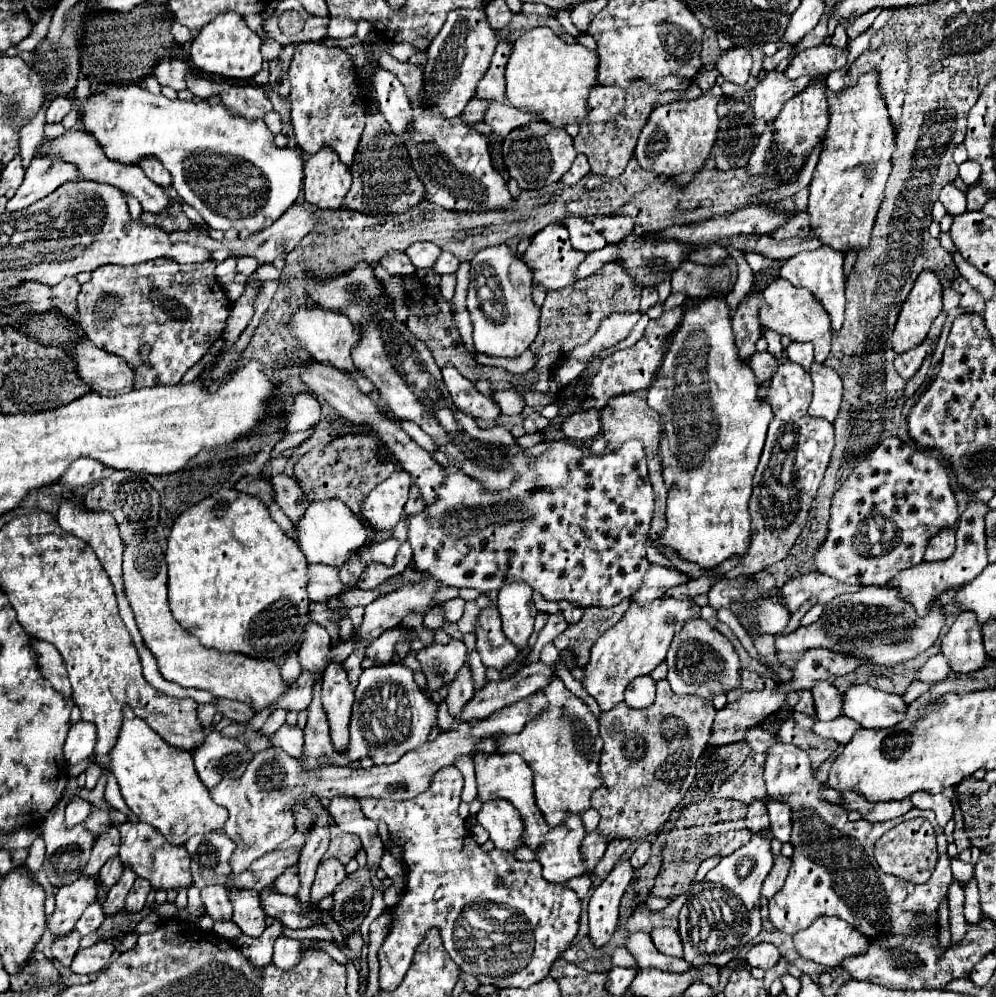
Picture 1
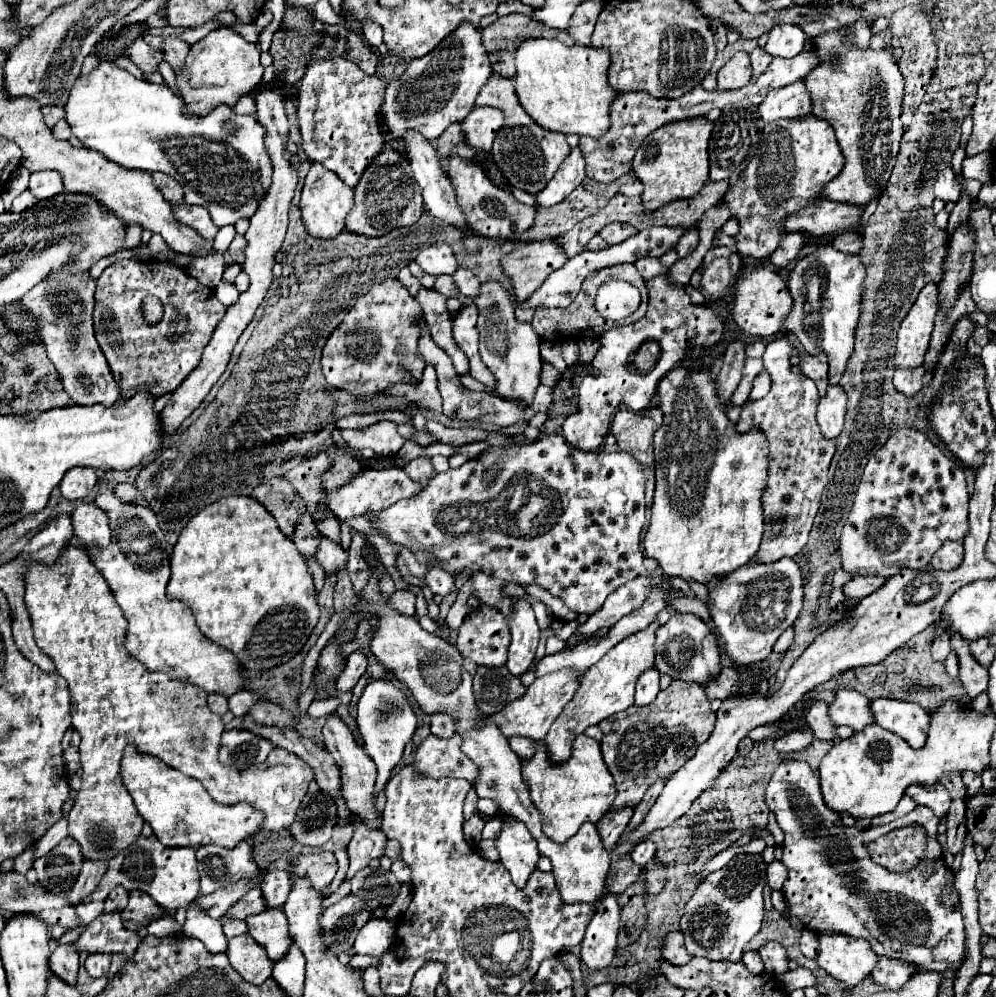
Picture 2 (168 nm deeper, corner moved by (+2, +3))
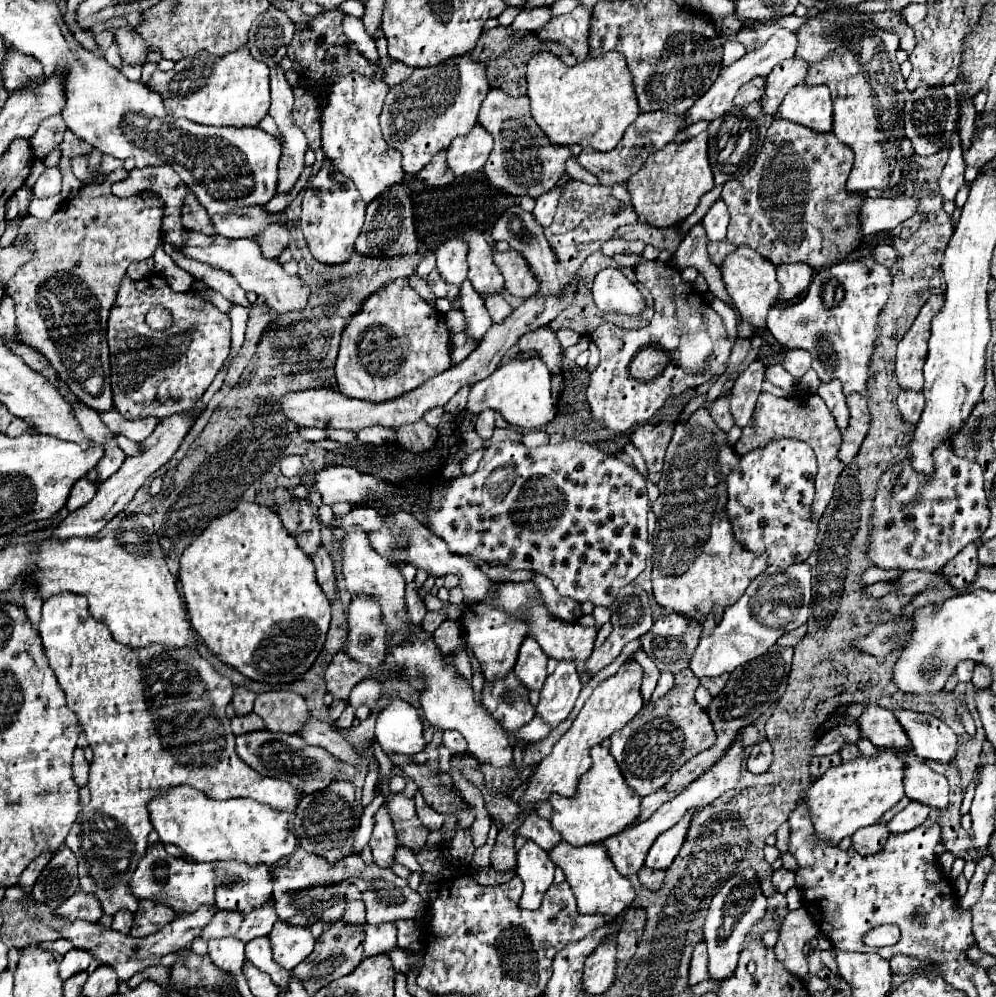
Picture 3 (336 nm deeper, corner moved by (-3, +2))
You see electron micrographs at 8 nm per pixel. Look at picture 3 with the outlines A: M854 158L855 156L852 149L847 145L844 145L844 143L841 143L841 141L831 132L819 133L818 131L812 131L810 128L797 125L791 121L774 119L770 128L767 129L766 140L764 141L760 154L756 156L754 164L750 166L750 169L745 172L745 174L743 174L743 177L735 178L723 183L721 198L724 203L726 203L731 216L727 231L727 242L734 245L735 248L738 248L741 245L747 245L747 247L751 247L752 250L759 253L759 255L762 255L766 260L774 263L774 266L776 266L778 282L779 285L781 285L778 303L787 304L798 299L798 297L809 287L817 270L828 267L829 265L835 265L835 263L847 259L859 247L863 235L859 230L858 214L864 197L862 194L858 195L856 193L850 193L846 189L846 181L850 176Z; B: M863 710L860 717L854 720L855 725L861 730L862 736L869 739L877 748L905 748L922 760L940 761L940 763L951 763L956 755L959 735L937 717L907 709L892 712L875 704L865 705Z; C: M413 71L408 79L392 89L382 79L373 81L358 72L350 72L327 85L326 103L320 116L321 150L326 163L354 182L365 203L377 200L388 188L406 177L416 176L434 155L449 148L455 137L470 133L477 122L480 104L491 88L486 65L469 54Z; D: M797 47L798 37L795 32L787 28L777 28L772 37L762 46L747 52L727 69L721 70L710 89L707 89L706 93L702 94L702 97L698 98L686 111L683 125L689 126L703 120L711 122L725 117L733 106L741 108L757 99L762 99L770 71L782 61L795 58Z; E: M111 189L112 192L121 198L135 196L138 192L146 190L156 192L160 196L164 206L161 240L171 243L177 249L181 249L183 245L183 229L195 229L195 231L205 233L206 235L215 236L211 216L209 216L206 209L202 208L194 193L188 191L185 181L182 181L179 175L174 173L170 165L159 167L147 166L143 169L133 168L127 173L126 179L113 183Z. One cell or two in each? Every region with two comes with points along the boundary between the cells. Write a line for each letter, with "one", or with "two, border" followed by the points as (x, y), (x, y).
A: two, border (776, 266), (785, 262), (803, 261), (815, 271)
B: two, border (894, 712), (893, 715), (909, 741), (910, 750)
C: two, border (390, 89), (385, 94), (378, 122), (383, 139), (400, 155), (401, 169), (406, 176)
D: two, border (766, 79), (758, 75), (750, 78), (733, 96), (733, 105)
E: two, border (188, 191), (183, 196), (180, 207), (181, 224), (185, 228)

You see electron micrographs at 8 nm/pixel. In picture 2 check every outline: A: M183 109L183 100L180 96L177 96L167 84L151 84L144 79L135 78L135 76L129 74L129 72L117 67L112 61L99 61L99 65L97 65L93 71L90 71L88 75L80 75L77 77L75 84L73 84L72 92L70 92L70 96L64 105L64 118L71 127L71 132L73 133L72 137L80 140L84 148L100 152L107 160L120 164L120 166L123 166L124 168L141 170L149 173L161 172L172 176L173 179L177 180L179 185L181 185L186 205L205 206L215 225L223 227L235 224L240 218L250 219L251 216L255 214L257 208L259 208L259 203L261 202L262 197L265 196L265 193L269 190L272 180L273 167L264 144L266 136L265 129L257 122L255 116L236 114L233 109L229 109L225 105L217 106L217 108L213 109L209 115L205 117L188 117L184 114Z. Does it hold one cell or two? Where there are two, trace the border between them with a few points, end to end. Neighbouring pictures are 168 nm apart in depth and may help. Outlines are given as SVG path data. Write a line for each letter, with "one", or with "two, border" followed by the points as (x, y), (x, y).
A: one

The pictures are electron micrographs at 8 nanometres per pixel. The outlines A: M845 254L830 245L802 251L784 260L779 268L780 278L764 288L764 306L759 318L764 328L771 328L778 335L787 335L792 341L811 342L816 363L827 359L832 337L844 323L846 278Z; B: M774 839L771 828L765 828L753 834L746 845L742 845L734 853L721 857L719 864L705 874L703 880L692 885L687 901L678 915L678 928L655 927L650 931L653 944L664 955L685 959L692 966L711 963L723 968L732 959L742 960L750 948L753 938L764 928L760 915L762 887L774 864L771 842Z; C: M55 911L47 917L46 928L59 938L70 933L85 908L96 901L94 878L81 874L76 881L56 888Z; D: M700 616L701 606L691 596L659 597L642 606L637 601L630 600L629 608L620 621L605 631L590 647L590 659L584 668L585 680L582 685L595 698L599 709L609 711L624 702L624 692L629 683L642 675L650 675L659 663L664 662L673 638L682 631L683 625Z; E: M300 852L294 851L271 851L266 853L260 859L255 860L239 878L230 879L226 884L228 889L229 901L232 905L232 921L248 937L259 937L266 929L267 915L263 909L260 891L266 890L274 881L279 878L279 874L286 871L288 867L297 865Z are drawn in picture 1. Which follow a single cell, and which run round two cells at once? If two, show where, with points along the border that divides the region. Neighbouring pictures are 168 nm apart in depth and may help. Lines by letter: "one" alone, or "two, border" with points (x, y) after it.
A: two, border (780, 278), (795, 286), (805, 287), (819, 301), (829, 317), (830, 327), (834, 333)
B: two, border (678, 928), (677, 931), (683, 952), (682, 957)
C: one
D: one
E: two, border (228, 889), (230, 887), (241, 887), (259, 892)

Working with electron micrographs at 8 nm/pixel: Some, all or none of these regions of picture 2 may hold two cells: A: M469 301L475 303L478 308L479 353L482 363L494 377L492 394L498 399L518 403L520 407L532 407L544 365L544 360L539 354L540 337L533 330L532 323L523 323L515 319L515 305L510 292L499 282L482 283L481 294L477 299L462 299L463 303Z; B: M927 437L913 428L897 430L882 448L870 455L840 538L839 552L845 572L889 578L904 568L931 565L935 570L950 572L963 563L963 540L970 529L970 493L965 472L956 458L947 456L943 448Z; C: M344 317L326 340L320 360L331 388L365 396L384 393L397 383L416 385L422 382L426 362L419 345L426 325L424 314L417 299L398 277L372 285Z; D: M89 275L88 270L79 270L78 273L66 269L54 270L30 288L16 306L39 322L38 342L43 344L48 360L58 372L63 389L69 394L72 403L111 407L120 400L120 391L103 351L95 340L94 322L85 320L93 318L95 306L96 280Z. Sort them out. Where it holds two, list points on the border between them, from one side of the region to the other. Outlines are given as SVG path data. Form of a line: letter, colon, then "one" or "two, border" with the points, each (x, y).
A: one
B: two, border (962, 541), (946, 540), (934, 553), (930, 564)
C: one
D: one

